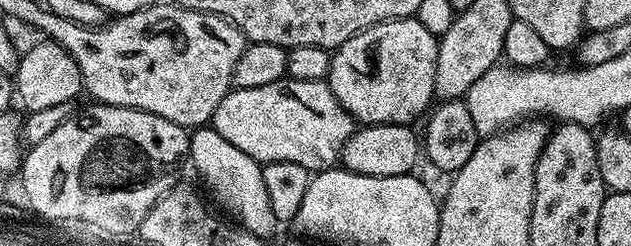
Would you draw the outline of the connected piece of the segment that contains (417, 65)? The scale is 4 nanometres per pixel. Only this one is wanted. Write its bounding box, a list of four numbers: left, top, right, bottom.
[326,17,438,125]

